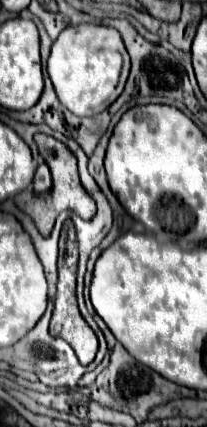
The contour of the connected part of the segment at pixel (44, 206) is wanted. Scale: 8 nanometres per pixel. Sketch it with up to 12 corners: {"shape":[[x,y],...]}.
{"shape":[[37,134],[53,188],[19,204],[43,238],[63,210],[83,220],[95,202],[77,174],[77,158],[53,136]]}

